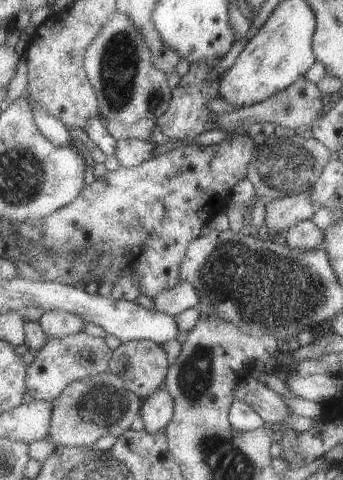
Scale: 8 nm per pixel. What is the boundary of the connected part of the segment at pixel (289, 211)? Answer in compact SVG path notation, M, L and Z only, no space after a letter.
M312 191L283 196L268 202L265 206L265 224L280 233L286 233L300 221L311 220L321 209L312 199Z

